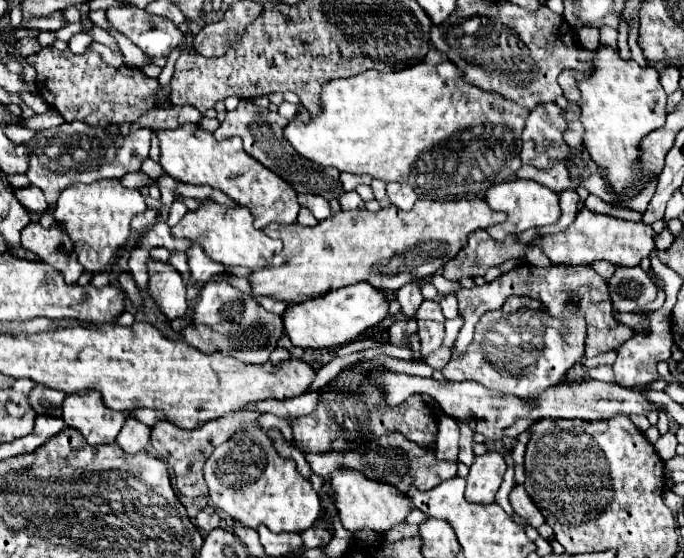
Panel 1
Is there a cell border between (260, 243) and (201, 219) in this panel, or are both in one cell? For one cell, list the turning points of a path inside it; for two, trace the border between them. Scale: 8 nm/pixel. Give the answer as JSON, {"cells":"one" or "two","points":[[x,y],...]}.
{"cells":"one","points":[[244,243]]}

